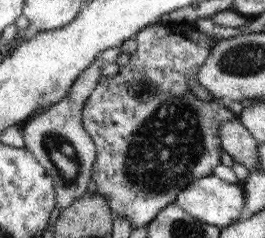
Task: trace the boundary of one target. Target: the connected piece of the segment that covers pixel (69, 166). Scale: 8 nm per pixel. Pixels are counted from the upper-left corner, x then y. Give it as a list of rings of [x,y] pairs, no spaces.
[[[120,47],[102,51],[90,63],[90,67],[84,69],[81,75],[76,78],[64,98],[20,124],[25,148],[35,155],[38,163],[41,163],[42,167],[45,167],[45,171],[52,177],[57,205],[61,209],[68,207],[75,199],[88,192],[88,183],[91,181],[97,147],[84,127],[83,105],[102,77],[102,66],[116,62],[120,54]]]

